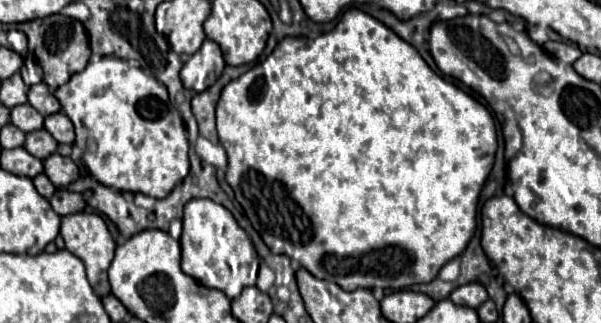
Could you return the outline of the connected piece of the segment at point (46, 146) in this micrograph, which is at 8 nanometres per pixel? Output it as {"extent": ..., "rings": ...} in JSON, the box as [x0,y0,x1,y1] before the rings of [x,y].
{"extent":[24,128,58,160],"rings":[[[44,128],[26,134],[26,144],[24,144],[24,148],[26,148],[32,156],[36,156],[36,158],[40,158],[40,160],[44,160],[44,158],[48,158],[50,154],[54,154],[54,152],[56,152],[56,146],[58,146],[58,142],[56,142]]]}

